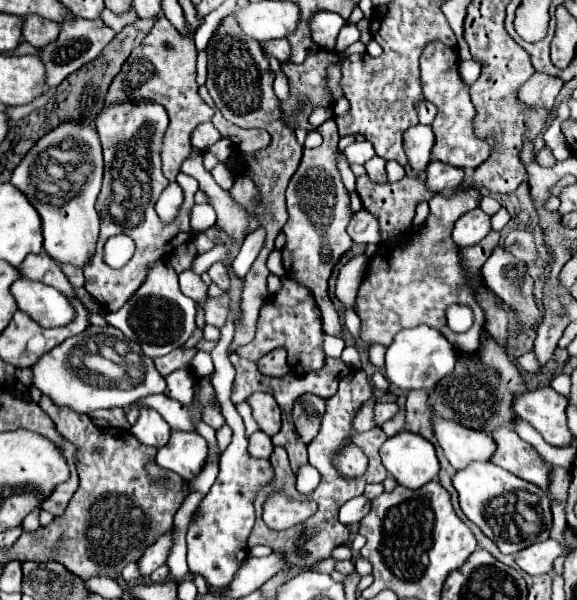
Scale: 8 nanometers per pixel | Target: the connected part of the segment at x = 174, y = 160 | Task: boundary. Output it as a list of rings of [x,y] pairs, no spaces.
[[[157,18],[151,32],[145,36],[143,44],[137,46],[129,60],[123,64],[123,70],[115,76],[107,96],[105,104],[111,102],[125,102],[125,100],[155,100],[167,108],[169,114],[169,128],[163,138],[163,174],[169,182],[175,182],[175,176],[181,170],[183,160],[189,158],[193,152],[191,148],[191,132],[199,122],[209,122],[213,118],[213,108],[209,108],[201,96],[197,94],[197,82],[195,82],[195,62],[197,62],[197,50],[193,40],[183,38],[175,26],[165,18]]]

